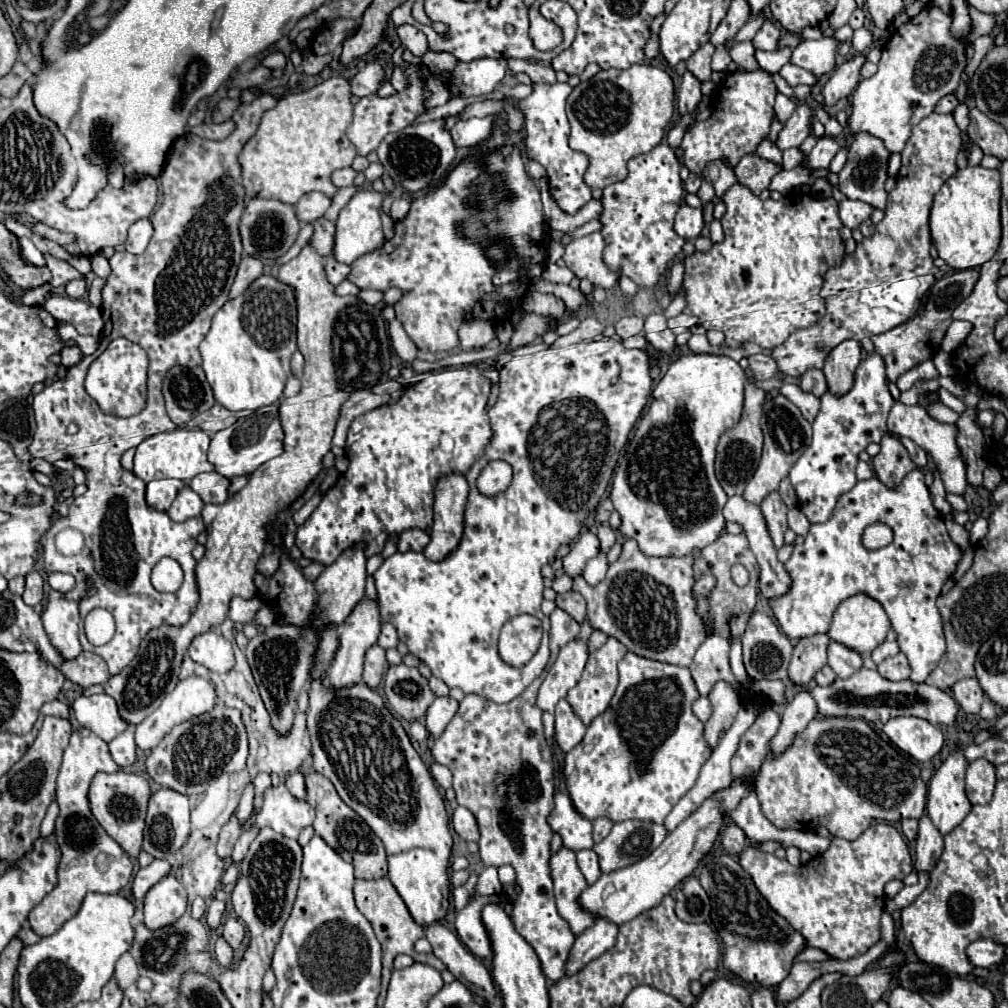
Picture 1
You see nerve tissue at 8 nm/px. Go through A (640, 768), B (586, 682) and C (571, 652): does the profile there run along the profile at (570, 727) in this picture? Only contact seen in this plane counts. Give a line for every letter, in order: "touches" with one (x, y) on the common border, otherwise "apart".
A: touches (579, 742)
B: touches (575, 713)
C: touches (557, 704)

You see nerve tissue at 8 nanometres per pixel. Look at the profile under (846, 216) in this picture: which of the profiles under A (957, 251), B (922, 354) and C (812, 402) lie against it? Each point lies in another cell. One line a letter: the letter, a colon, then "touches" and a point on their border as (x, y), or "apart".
A: apart
B: apart
C: apart

